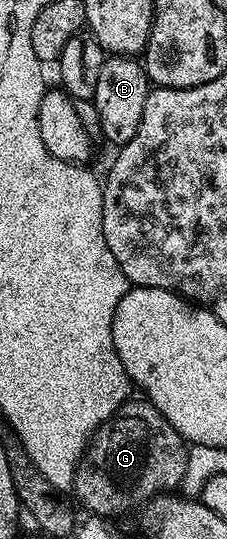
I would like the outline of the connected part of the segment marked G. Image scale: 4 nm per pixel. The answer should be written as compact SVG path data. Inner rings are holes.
M133 397L93 434L77 467L71 491L76 502L80 506L82 503L94 516L121 515L132 507L140 508L146 501L162 493L180 488L187 469L188 456L189 447L185 439L171 426L167 417L163 417L163 413L159 413L159 409L155 409L144 398Z

